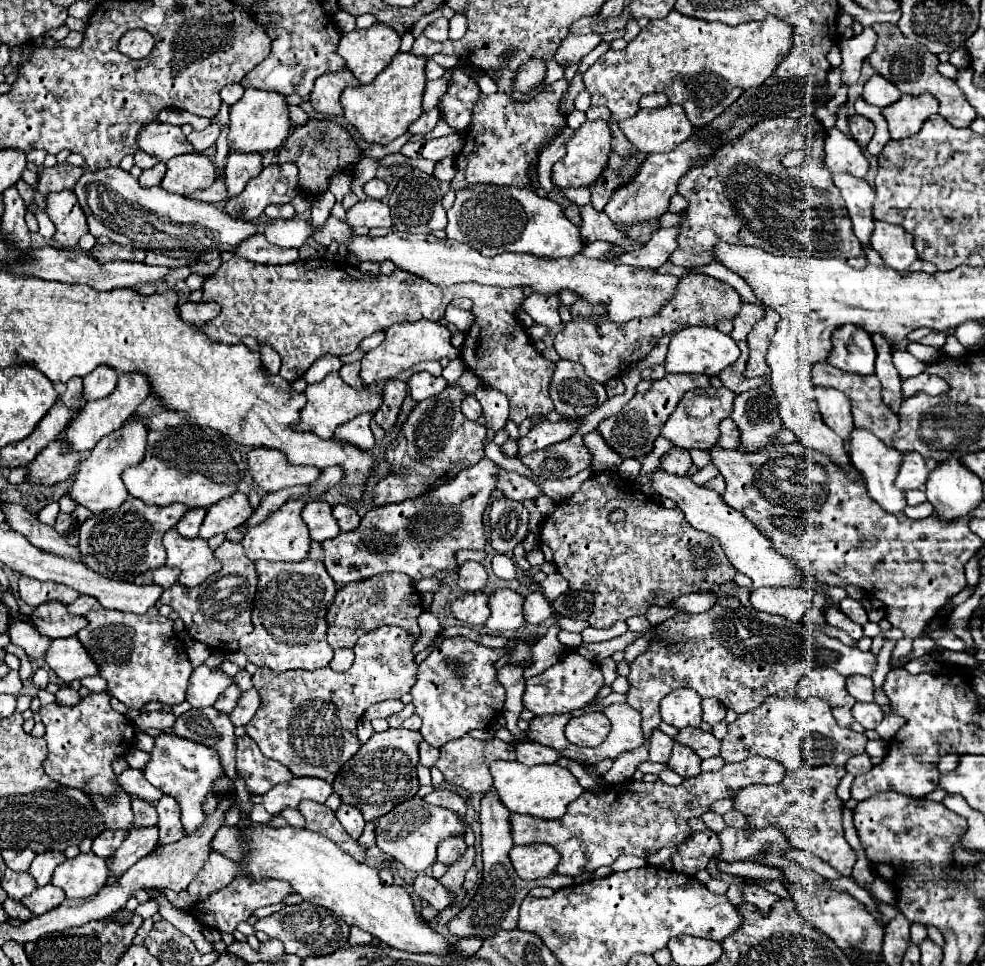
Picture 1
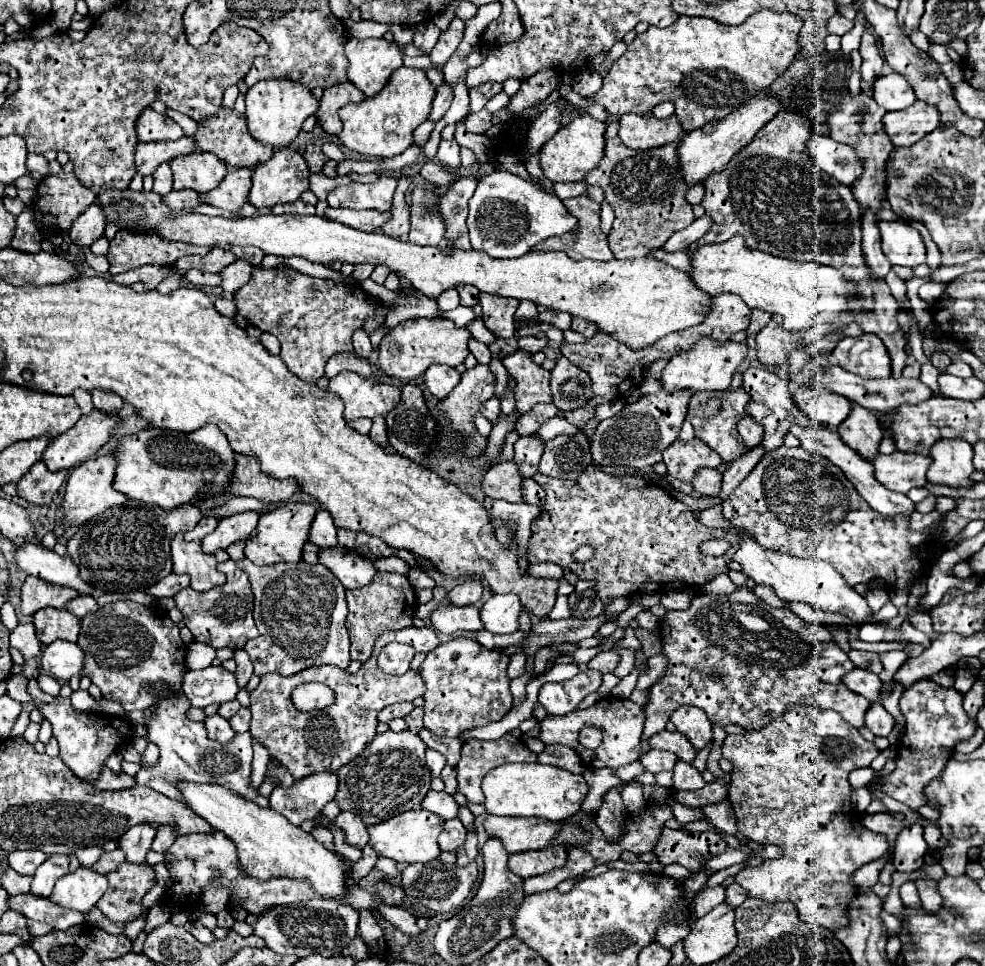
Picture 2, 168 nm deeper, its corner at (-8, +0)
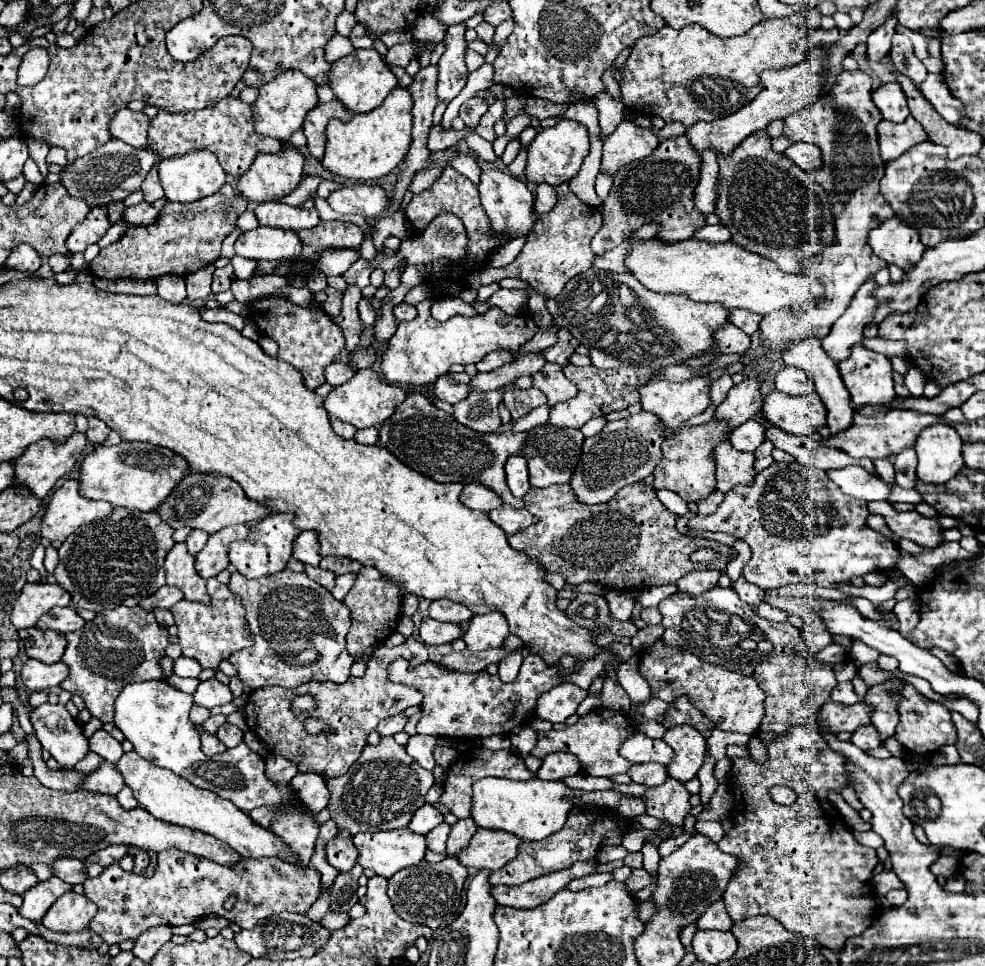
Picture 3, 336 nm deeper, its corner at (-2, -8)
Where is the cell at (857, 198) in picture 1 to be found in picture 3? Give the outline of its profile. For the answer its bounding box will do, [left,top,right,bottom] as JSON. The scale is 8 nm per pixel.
[823,280,877,360]

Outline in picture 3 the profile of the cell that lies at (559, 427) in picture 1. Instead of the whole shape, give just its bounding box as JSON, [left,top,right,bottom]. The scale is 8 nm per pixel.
[505,456,529,498]

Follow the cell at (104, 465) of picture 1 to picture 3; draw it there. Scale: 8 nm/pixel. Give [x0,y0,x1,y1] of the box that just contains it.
[41,480,111,540]

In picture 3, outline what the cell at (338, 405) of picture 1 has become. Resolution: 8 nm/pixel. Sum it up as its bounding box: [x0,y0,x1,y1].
[325,368,407,428]

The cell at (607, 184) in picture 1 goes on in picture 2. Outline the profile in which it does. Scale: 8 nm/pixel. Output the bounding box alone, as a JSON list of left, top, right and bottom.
[587,116,695,258]

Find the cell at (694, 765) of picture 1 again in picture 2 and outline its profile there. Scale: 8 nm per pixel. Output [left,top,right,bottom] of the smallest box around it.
[673,760,705,790]

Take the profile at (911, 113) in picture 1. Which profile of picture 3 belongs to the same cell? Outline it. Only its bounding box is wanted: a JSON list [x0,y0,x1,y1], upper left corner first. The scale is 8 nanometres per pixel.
[879,116,927,162]

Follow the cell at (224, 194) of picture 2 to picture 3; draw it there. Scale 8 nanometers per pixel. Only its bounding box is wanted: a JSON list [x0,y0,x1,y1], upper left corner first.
[89,184,247,280]

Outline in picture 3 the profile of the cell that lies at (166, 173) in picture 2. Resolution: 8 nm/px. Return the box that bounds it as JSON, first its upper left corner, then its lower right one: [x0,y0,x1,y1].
[141,168,163,200]

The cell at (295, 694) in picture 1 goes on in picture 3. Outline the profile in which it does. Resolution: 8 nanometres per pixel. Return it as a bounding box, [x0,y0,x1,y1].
[245,638,429,776]

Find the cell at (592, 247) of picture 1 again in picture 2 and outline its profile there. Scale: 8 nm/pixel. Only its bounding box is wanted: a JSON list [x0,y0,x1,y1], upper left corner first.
[600,200,615,233]

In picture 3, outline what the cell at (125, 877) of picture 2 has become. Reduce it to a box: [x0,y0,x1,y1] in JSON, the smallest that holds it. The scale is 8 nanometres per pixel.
[83,850,321,946]

